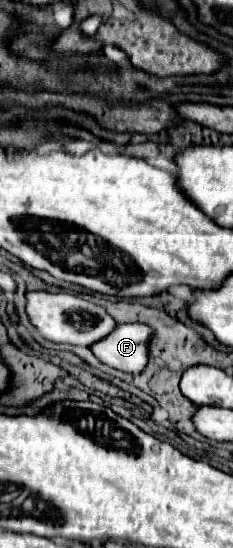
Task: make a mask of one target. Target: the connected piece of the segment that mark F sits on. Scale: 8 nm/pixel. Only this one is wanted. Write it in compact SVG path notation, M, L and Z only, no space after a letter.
M141 323L117 325L103 341L91 345L93 355L109 367L127 373L141 373L147 363L147 341L151 329Z

